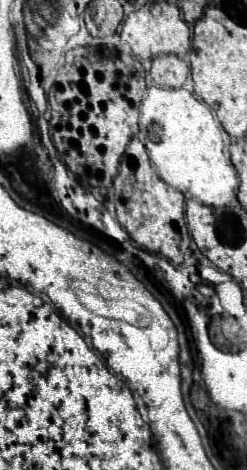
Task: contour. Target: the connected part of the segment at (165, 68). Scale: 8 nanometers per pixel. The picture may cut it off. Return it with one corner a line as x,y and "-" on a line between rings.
166,54
166,56
156,56
152,60
152,70
150,70
152,78
160,84
160,86
168,86
168,88
178,88
184,86
186,76
188,76
188,64
174,56
174,54

